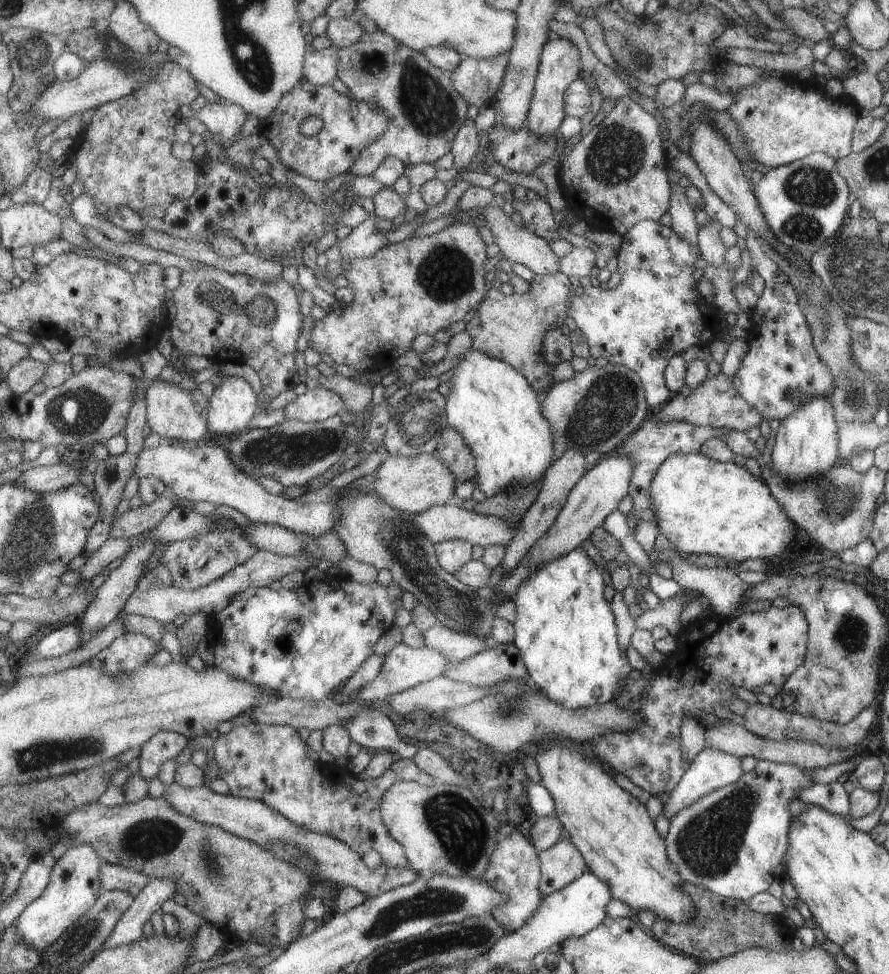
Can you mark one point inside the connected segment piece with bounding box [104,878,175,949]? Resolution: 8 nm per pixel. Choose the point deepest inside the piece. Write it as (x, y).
(148, 900)

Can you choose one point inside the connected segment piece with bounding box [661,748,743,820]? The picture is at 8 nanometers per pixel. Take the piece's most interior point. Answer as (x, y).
(710, 769)

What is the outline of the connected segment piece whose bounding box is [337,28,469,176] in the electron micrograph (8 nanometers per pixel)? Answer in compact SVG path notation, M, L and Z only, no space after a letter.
M377 28L372 33L363 30L356 42L338 50L338 58L337 79L349 90L348 97L383 110L388 118L385 133L357 154L348 172L371 175L385 156L413 166L432 164L450 152L457 130L467 120L469 105L453 86L449 72L439 70L421 52L396 42Z

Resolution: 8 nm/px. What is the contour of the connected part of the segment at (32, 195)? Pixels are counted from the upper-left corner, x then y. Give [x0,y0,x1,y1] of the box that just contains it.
[10,167,55,204]

